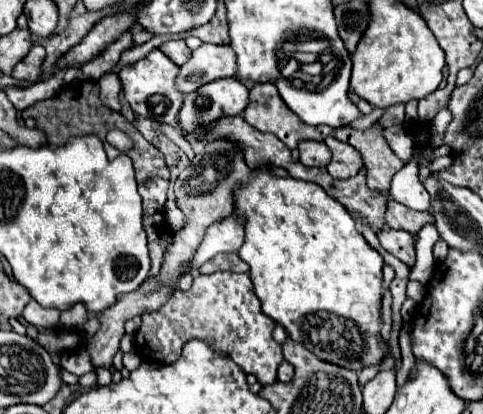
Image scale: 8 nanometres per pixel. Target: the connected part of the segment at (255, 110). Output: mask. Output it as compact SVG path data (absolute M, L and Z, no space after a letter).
M258 83L258 85L252 87L252 91L250 91L250 105L248 105L246 111L244 111L244 119L246 119L246 123L250 123L252 127L256 127L258 131L276 135L288 149L296 149L296 145L298 145L300 141L304 141L304 139L324 141L326 135L332 133L332 129L326 127L326 125L322 125L322 127L310 127L310 125L302 123L302 121L298 119L298 115L294 115L294 113L286 107L286 103L282 101L282 97L278 95L278 91L276 91L276 87L274 87L272 83Z

